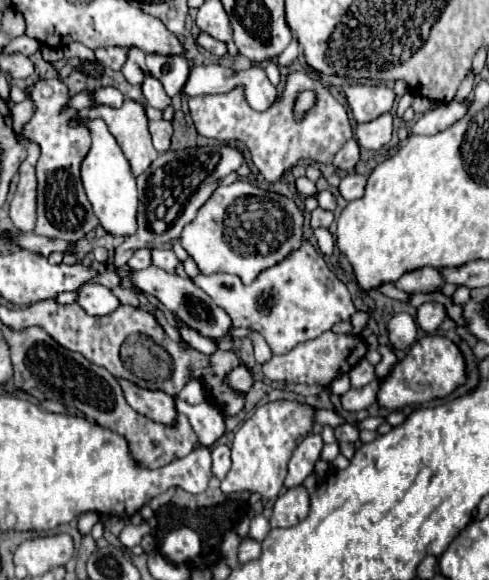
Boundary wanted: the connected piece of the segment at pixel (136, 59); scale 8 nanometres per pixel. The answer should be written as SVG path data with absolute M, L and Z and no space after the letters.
M131 48L125 68L123 68L123 76L129 84L141 84L147 76L147 68L145 68L145 52L141 52L139 48Z

